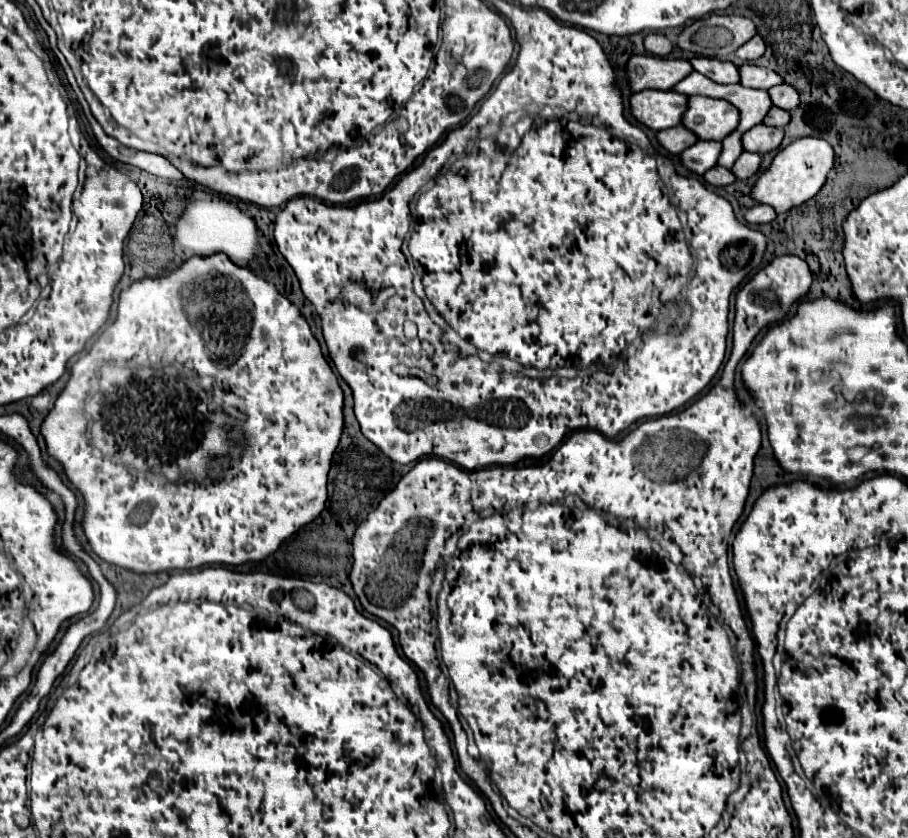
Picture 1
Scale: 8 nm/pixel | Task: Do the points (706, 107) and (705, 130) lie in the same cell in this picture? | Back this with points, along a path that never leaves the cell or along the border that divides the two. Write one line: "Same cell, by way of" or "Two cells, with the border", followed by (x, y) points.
Same cell, by way of (709, 119)

